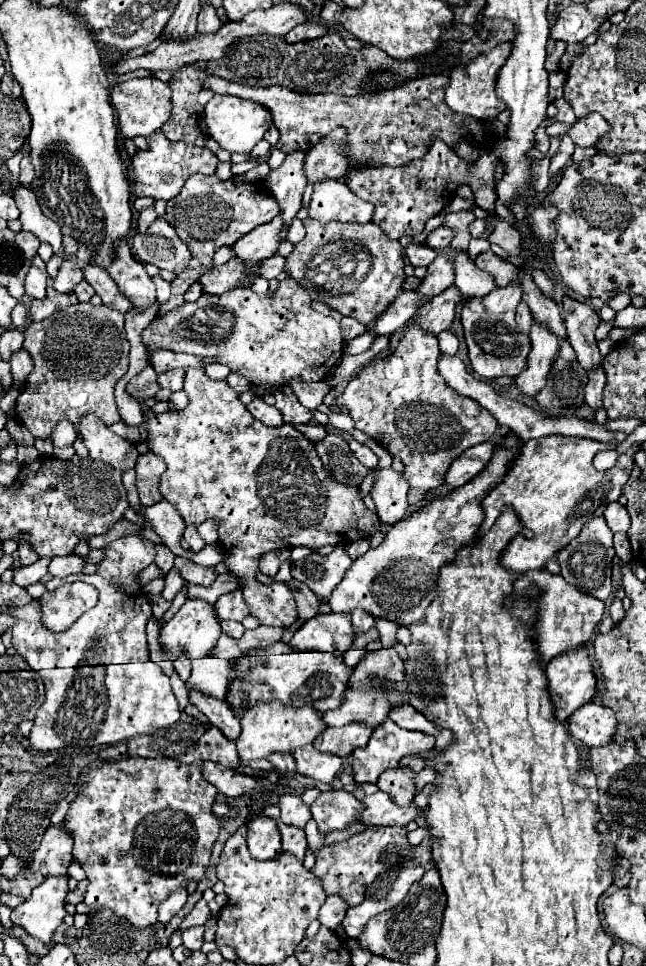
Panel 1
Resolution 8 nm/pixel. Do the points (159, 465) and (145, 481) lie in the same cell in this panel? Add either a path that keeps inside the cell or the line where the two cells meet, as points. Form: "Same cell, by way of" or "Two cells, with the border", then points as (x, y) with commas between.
Same cell, by way of (151, 476)

